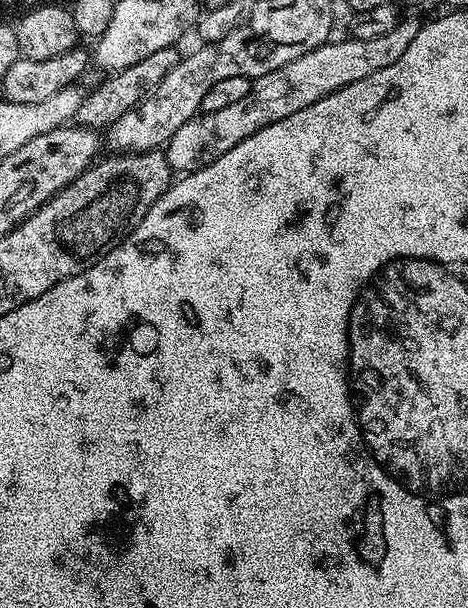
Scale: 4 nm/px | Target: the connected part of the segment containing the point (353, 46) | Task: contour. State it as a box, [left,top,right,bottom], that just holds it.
[165,19,419,175]

